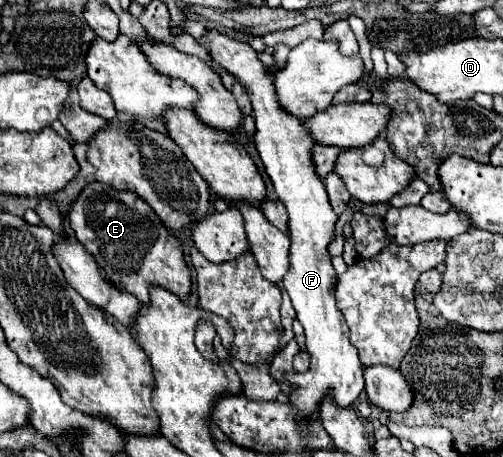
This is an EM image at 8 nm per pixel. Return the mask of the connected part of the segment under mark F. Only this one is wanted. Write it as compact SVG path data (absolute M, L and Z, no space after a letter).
M206 29L198 43L208 49L212 61L220 69L226 69L230 75L234 75L246 89L256 117L256 149L280 201L284 201L288 209L292 269L288 271L288 277L284 277L284 289L288 291L296 309L296 317L304 327L306 349L310 353L310 369L306 373L290 373L286 377L290 383L298 385L298 389L290 395L290 403L296 407L298 417L318 415L318 401L322 401L326 393L332 393L338 405L348 407L364 391L364 365L360 363L356 347L350 343L350 329L334 297L336 271L332 267L328 245L336 237L338 217L328 201L326 185L318 177L316 165L312 161L312 147L316 141L312 141L308 133L306 119L288 113L278 103L274 73L260 61L256 49L216 29Z

